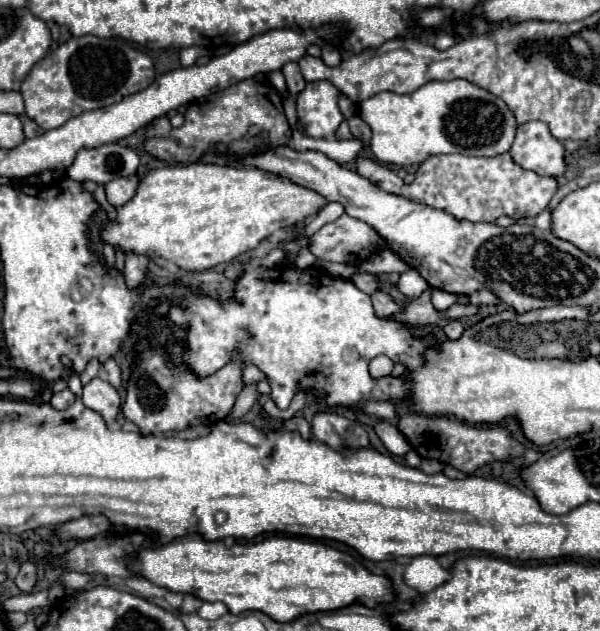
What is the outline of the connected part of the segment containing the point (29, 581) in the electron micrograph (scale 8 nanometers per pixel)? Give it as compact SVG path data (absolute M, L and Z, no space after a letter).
M26 560L22 566L20 566L20 572L16 576L16 586L22 590L22 592L32 592L34 584L36 584L36 566L34 562Z

